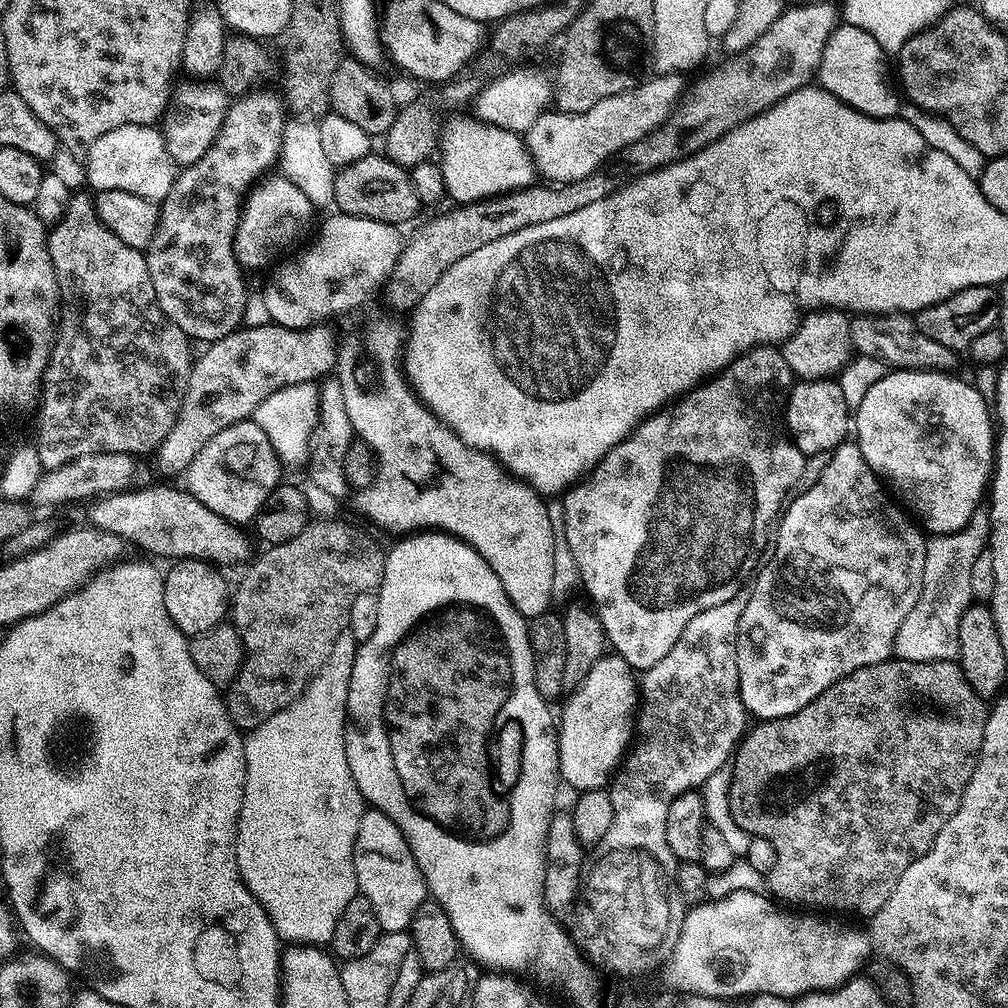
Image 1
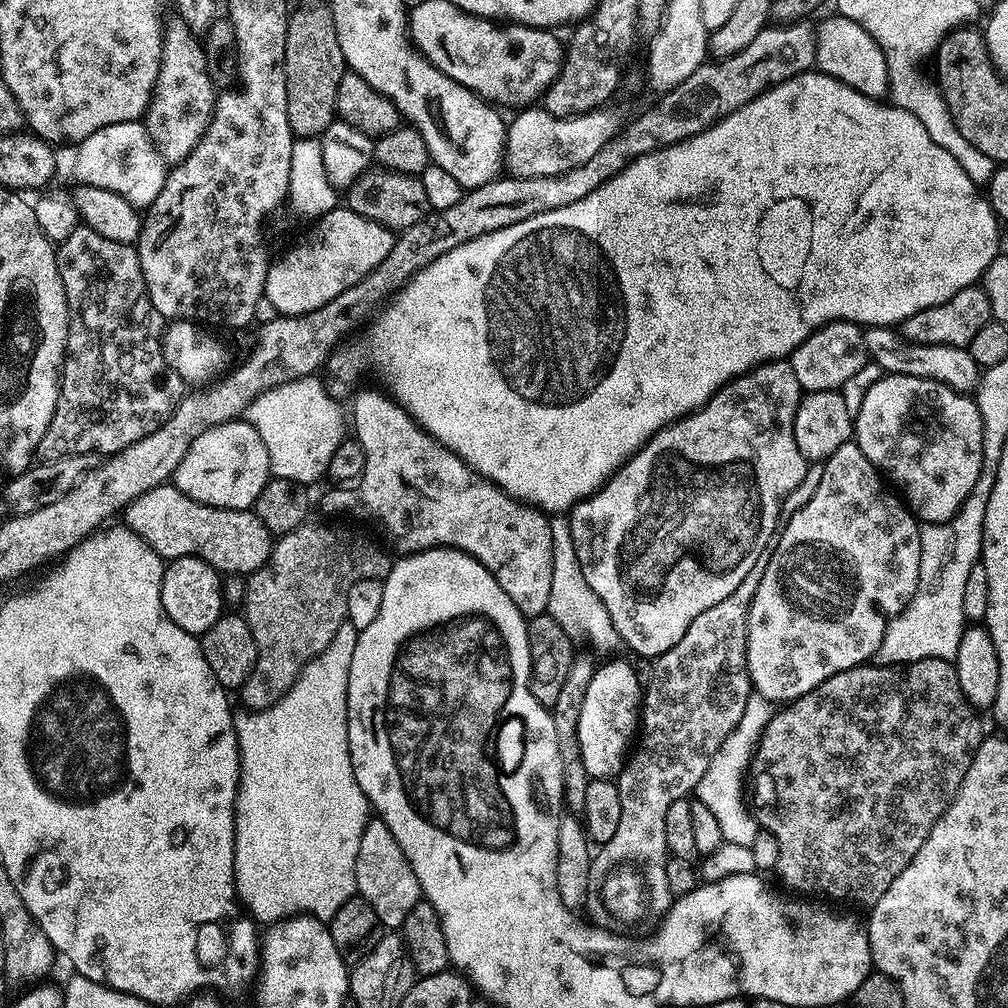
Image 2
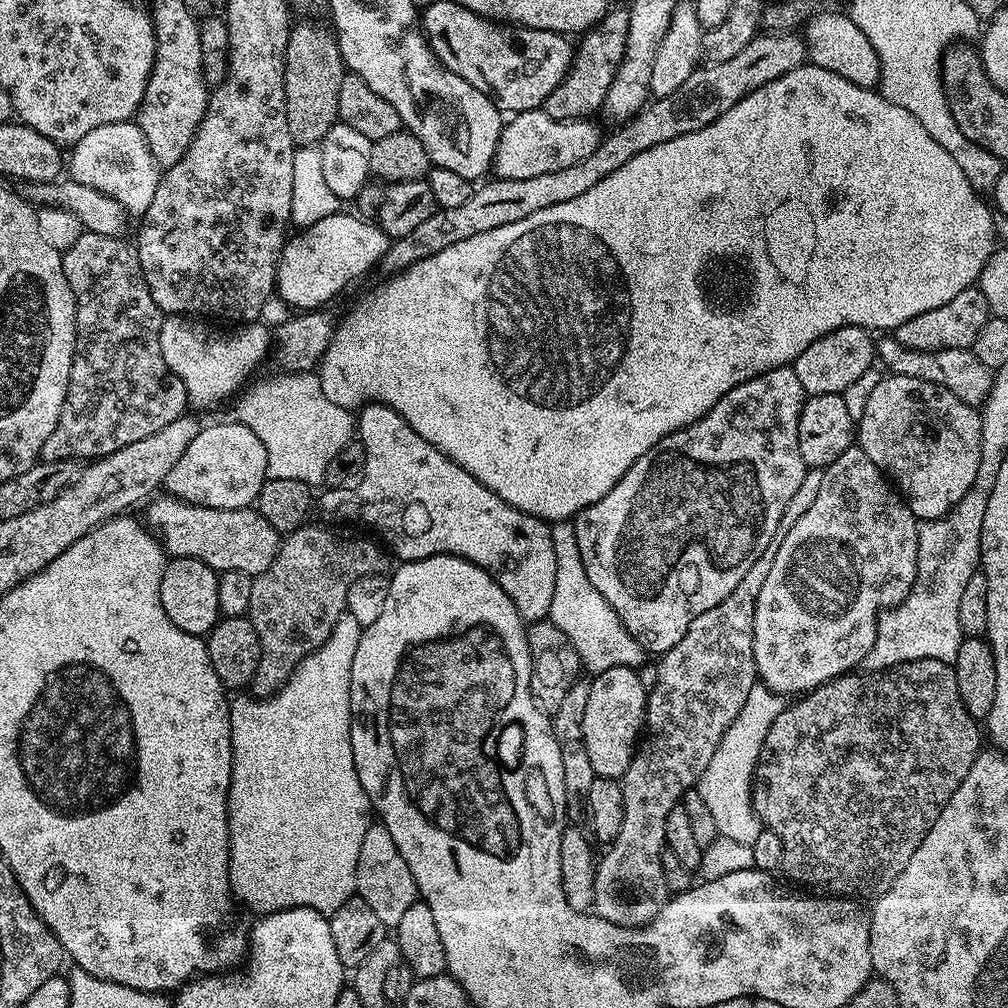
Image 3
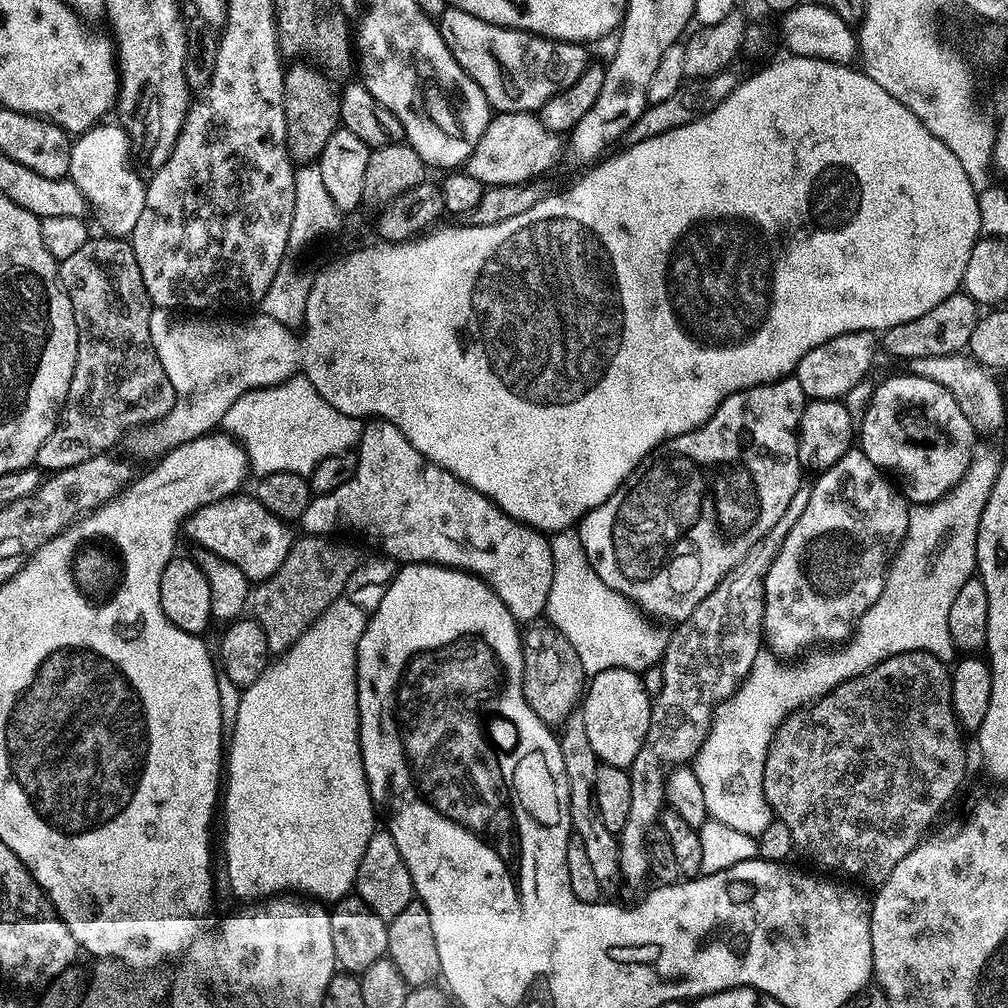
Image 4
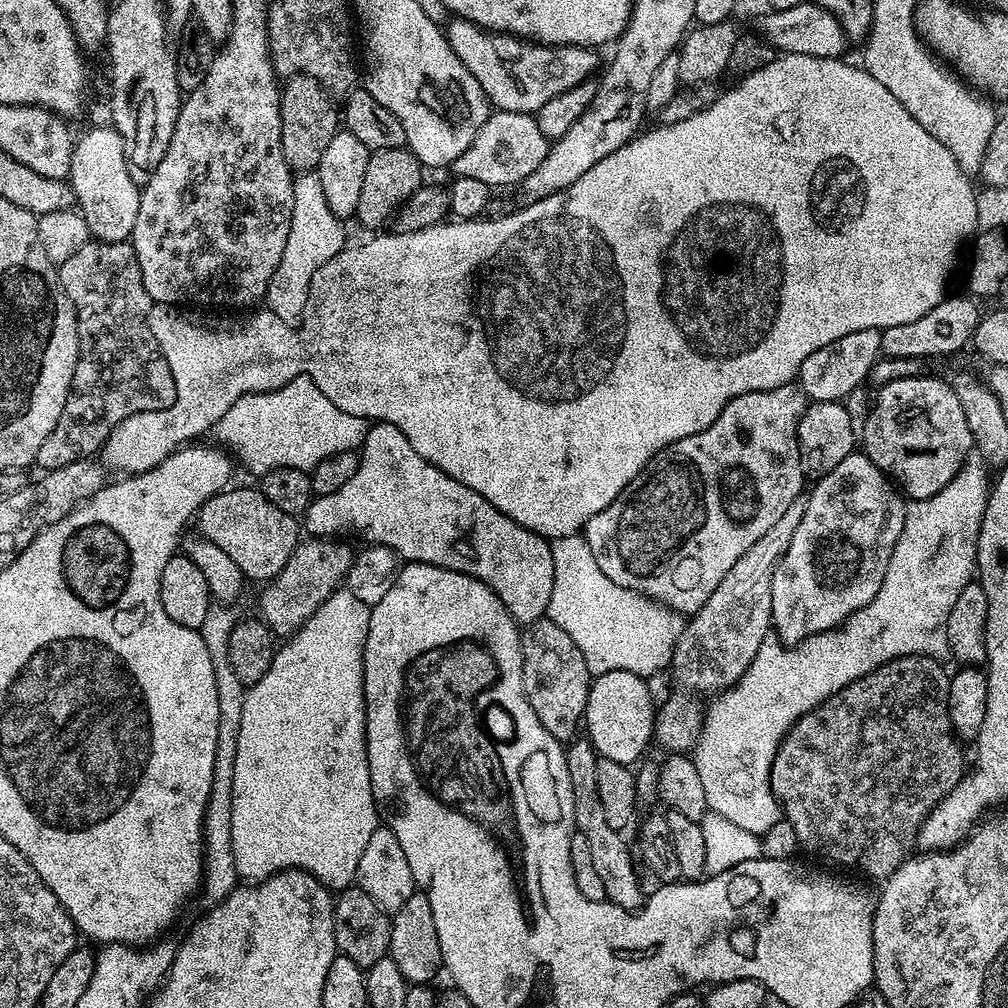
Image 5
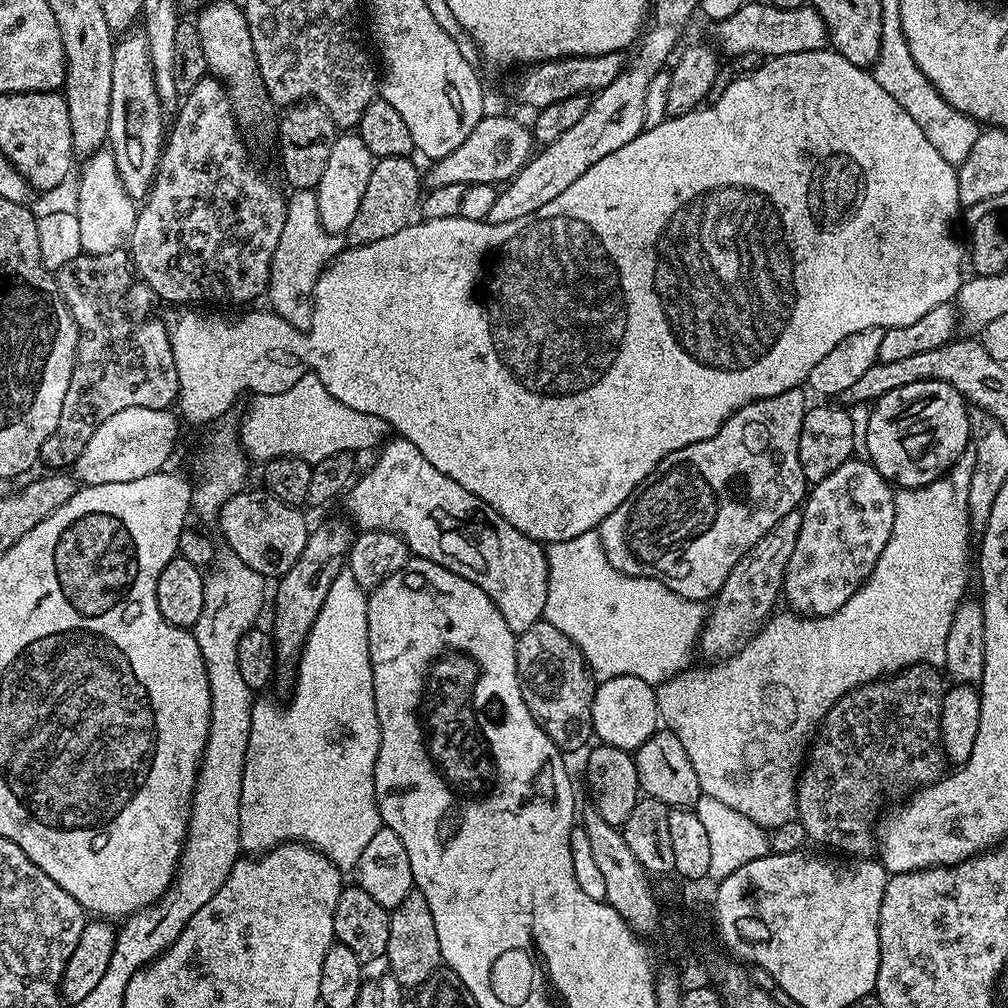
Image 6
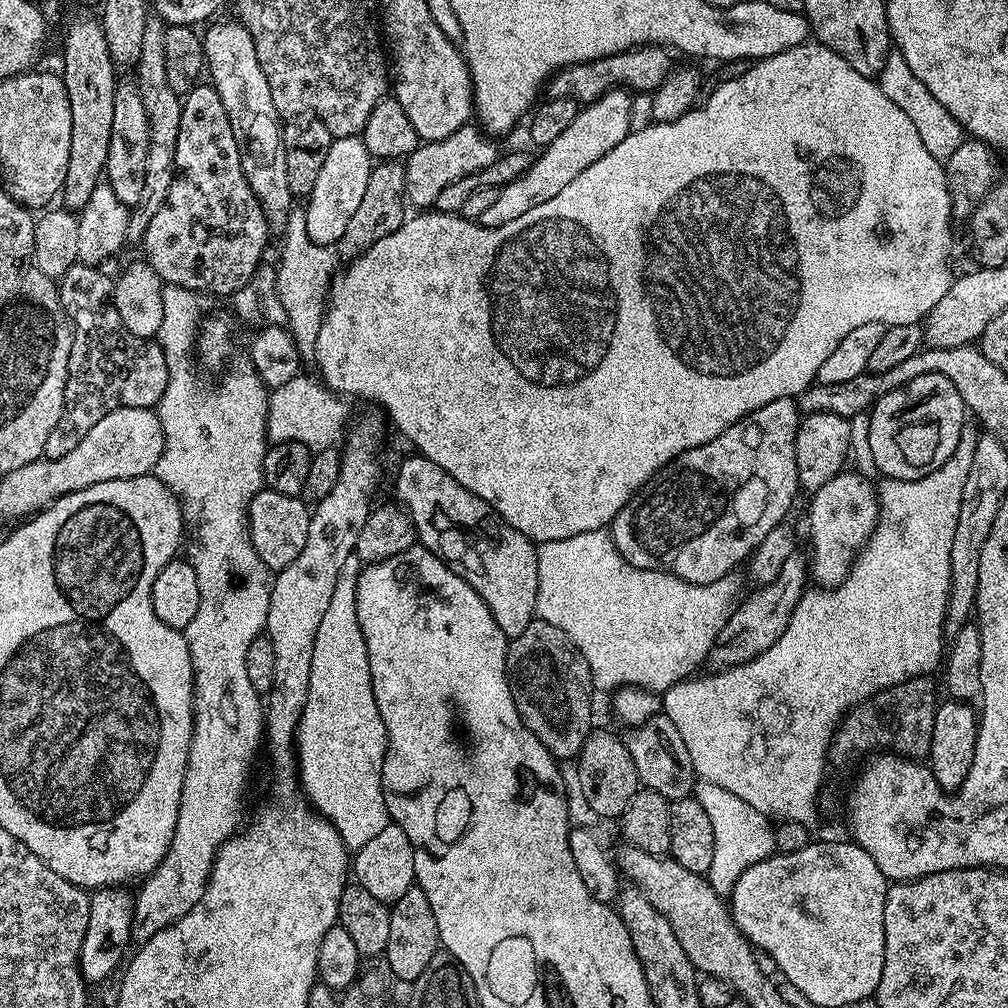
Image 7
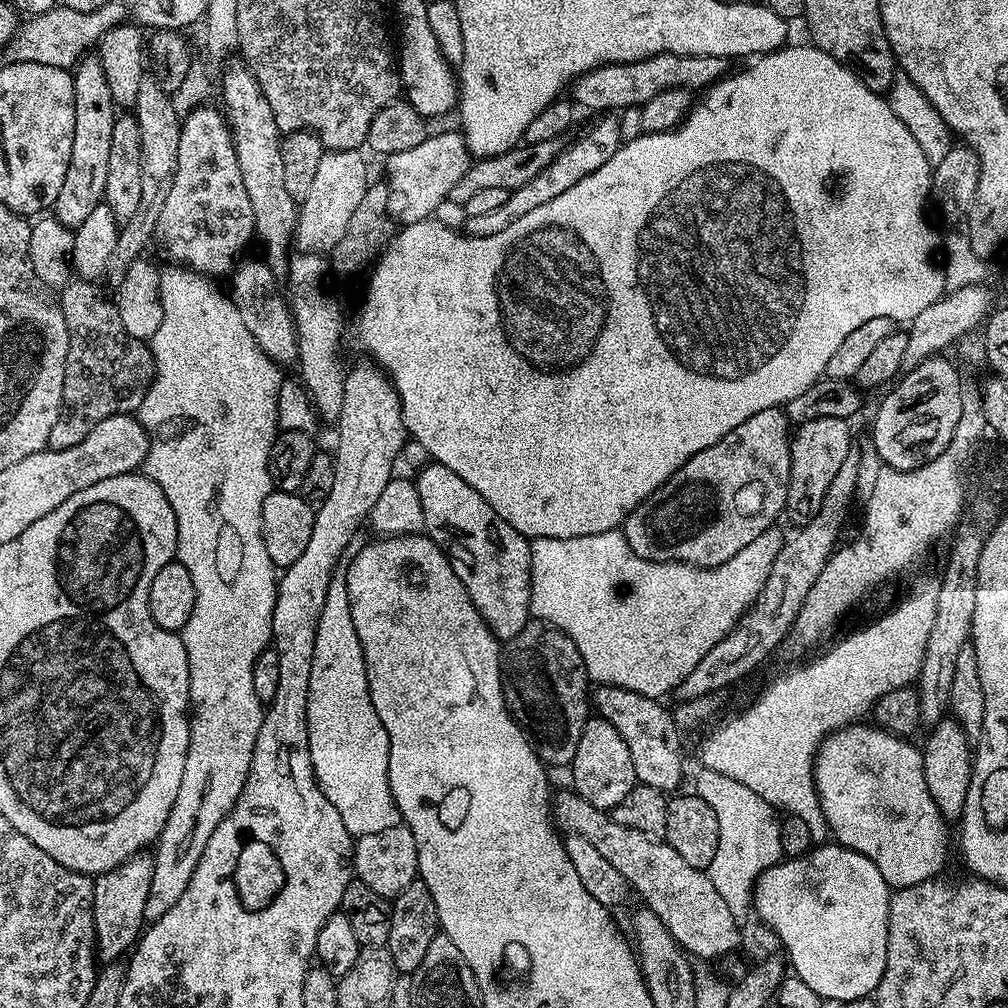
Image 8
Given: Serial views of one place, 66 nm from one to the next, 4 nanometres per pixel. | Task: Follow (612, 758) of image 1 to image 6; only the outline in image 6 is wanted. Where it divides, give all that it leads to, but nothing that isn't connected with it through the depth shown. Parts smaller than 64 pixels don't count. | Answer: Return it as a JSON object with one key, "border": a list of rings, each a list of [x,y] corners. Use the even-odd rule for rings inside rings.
{"border":[[[619,676],[597,683],[592,699],[592,731],[595,739],[623,752],[635,753],[656,731],[661,723],[656,705],[656,689],[642,678]]]}

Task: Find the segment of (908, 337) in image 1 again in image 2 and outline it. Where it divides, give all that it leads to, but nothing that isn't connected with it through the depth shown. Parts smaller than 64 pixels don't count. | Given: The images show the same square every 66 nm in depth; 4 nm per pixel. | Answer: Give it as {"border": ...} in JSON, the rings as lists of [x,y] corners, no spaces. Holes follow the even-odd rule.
{"border":[[[868,326],[863,329],[863,334],[869,361],[878,365],[881,373],[937,380],[955,392],[965,394],[971,393],[980,382],[982,369],[974,362],[974,358],[970,358],[967,348],[919,344],[892,326]]]}

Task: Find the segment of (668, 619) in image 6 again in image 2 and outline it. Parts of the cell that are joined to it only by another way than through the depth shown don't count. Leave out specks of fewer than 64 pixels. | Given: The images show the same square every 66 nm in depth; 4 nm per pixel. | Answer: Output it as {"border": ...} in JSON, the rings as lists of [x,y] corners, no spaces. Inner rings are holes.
{"border":[[[566,532],[559,533],[553,543],[552,561],[554,578],[550,578],[547,615],[552,616],[568,636],[586,636],[596,646],[597,653],[608,652],[615,644],[619,645],[621,639],[610,622],[610,614],[606,614],[606,606],[602,606],[598,594],[590,590],[590,582],[582,578],[582,566],[578,566],[578,554],[574,554],[574,538],[570,538]]]}

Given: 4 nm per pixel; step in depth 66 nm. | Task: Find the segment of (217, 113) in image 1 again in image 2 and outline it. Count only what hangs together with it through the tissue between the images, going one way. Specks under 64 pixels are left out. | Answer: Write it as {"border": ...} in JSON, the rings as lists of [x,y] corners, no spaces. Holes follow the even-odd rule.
{"border":[[[179,18],[173,19],[164,32],[164,50],[158,82],[148,104],[146,127],[148,137],[160,151],[164,163],[171,166],[181,164],[198,146],[210,126],[218,89],[212,83],[201,41]]]}

